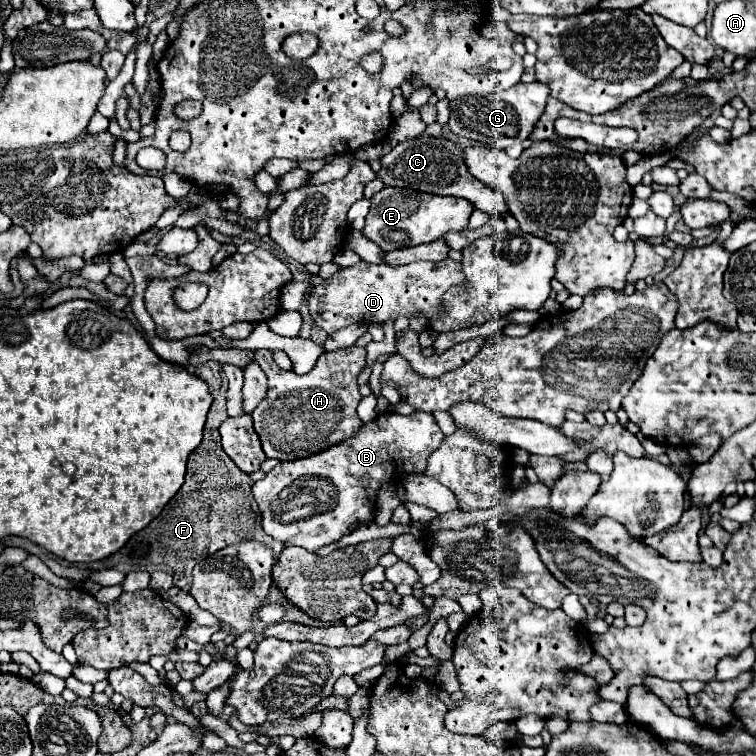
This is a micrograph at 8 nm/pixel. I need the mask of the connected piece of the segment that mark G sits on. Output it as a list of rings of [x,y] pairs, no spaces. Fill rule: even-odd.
[[[531,82],[491,94],[491,96],[465,96],[451,102],[451,118],[449,128],[453,134],[475,140],[479,144],[487,144],[493,148],[507,148],[511,146],[511,140],[525,140],[539,116],[545,110],[547,98],[549,98],[549,86],[543,82]]]

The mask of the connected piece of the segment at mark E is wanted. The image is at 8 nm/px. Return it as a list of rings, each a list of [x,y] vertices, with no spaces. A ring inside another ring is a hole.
[[[383,188],[371,198],[371,208],[365,218],[363,236],[375,242],[383,252],[393,252],[417,244],[427,244],[447,232],[459,232],[467,226],[473,206],[463,198],[431,196],[409,188]]]

